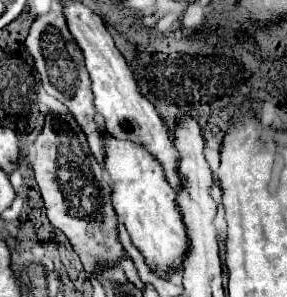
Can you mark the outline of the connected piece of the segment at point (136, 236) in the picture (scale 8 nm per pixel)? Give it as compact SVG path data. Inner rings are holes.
M107 134L103 136L103 142L105 170L113 180L113 208L149 270L163 280L171 280L173 272L181 268L181 262L189 252L189 238L175 204L175 190L167 184L161 164L149 156L149 150L143 144L129 144L129 140L117 140Z

